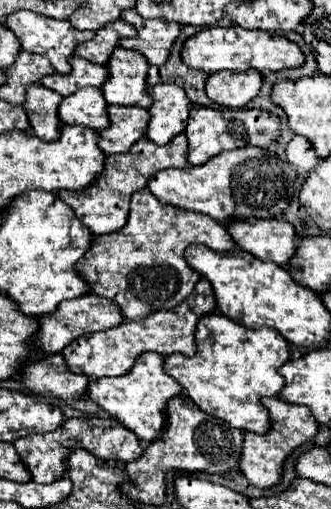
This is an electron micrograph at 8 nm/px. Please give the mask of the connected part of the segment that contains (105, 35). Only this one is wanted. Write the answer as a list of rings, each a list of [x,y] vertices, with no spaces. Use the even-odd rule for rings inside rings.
[[[125,21],[107,23],[105,27],[95,31],[95,37],[91,41],[77,45],[75,53],[91,63],[103,65],[109,59],[109,53],[117,47],[117,39],[121,39],[121,37],[135,37],[133,25],[129,25]]]

